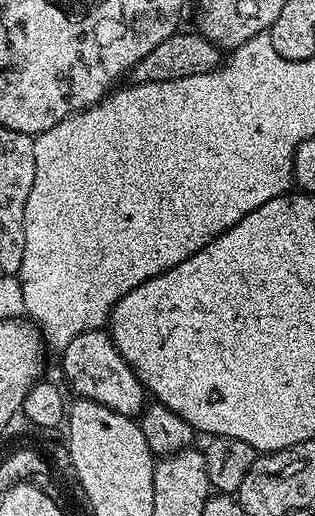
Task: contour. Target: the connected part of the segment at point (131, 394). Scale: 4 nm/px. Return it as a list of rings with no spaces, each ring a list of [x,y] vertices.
[[[99,330],[96,332],[81,332],[76,334],[76,338],[72,338],[68,342],[68,346],[61,349],[62,356],[62,372],[66,375],[68,383],[74,387],[74,396],[83,400],[91,400],[100,406],[108,406],[108,410],[116,410],[116,414],[124,414],[131,418],[138,418],[143,415],[144,409],[148,403],[148,393],[142,387],[140,378],[132,370],[132,366],[128,366],[128,362],[114,348],[114,340],[110,337],[109,331]]]

